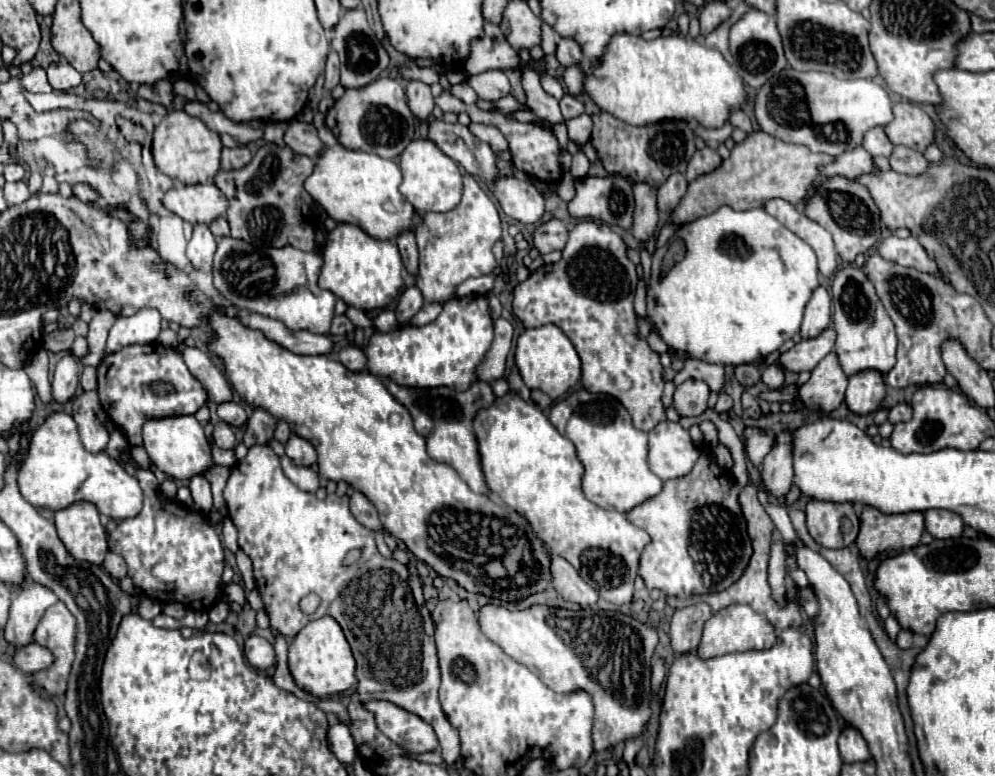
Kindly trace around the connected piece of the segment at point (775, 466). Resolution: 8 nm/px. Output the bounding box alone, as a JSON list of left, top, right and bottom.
[761,433,793,497]

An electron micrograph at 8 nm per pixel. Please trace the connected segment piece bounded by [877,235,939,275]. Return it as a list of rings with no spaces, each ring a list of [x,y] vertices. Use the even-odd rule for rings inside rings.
[[[891,235],[877,245],[877,251],[883,259],[889,259],[893,263],[901,263],[905,267],[913,267],[913,269],[929,273],[929,275],[939,275],[937,263],[927,255],[923,245],[915,237],[899,239],[899,237]]]

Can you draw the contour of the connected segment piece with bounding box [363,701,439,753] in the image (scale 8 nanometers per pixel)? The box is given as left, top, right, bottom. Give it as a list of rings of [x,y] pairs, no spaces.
[[[367,701],[363,707],[373,713],[377,727],[383,735],[387,735],[393,743],[403,747],[409,753],[427,753],[435,751],[437,737],[433,727],[425,723],[421,717],[397,707],[389,701]]]

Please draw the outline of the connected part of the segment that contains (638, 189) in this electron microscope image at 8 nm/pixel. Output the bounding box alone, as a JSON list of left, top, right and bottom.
[631,183,659,243]

